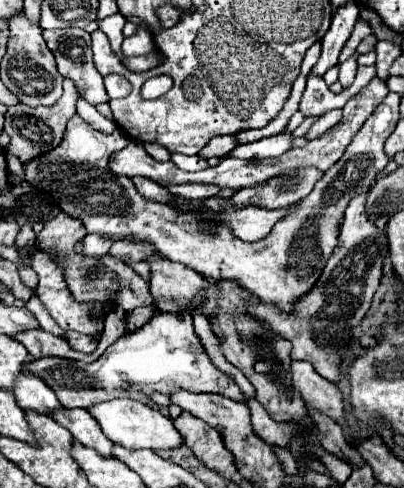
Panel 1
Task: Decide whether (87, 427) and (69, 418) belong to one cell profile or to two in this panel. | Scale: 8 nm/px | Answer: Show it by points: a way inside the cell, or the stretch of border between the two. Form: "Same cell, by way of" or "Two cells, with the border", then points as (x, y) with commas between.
Same cell, by way of (81, 416)

